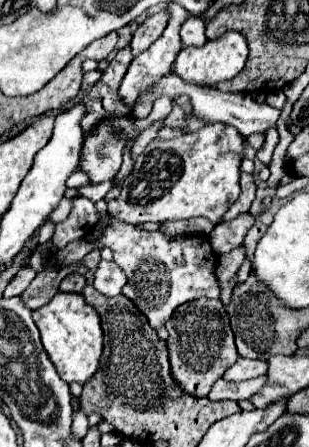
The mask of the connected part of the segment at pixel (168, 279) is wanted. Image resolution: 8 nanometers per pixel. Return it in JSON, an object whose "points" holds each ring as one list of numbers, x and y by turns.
{"points":[[111,218,111,222,105,226,103,236,97,240,79,240,71,242,67,250,57,252,57,264,67,266,73,262,83,260,85,254,89,254,97,246,107,246,113,250,113,260,123,268,127,274,127,284,123,286,123,294,147,314,151,326,163,326,171,314,175,312,177,306,197,300,201,296,207,298,219,298,221,288,219,280,215,276,215,264,217,264,217,254,209,244,209,238,205,236,187,236,187,238,167,238,161,232,147,232,147,230,137,230,131,224]]}

